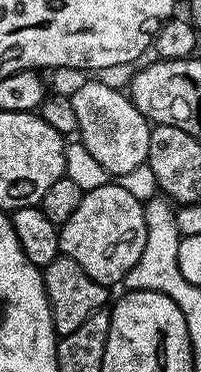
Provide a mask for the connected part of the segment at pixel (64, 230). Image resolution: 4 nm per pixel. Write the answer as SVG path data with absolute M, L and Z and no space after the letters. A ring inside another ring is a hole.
M119 182L86 191L75 214L60 225L57 234L60 255L74 259L95 282L106 286L124 281L135 262L143 258L143 246L147 246L145 204Z

